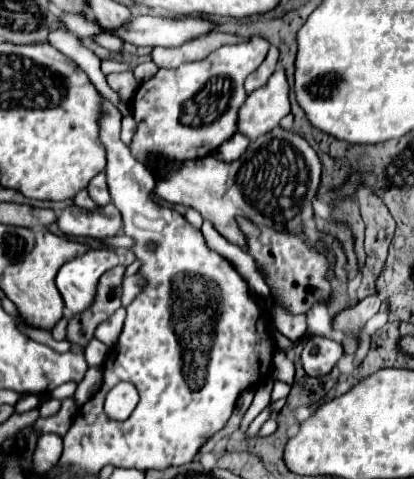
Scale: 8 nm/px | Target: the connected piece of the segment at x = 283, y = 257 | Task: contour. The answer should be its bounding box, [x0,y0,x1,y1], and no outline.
[237,217,331,315]

